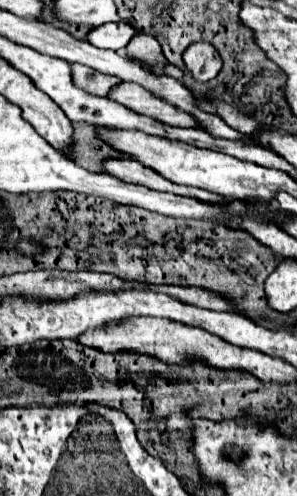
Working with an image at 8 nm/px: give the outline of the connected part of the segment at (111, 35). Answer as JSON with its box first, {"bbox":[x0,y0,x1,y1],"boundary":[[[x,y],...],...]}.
{"bbox":[86,22,134,50],"boundary":[[[110,22],[106,26],[96,26],[86,34],[86,40],[98,48],[110,48],[110,50],[122,50],[130,38],[134,36],[134,28],[126,22]]]}

